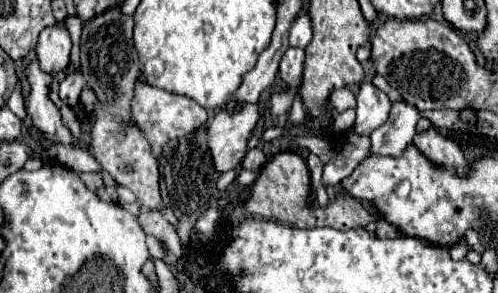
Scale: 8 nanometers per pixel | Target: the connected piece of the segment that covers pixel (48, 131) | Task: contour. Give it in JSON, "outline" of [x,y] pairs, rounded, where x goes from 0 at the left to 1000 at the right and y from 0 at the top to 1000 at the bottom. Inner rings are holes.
{"outline":[[[72,198],[60,205],[56,232],[48,239],[52,280],[60,287],[56,321],[56,396],[64,403],[64,423],[84,451],[84,464],[96,485],[108,491],[145,491],[141,444],[124,423],[124,396],[108,348],[96,334],[96,300],[104,280],[100,253],[88,253],[72,212]]]}

